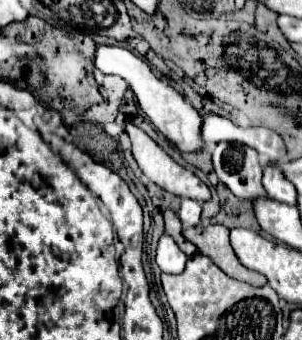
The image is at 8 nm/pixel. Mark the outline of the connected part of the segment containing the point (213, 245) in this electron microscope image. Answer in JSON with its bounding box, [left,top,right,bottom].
[183,224,267,286]

